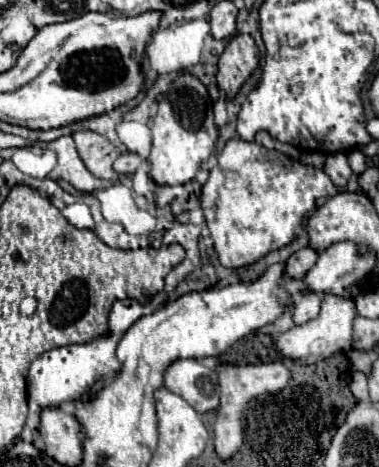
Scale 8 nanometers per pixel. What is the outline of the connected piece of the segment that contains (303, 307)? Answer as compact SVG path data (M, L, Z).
M291 280L285 284L285 289L291 293L294 301L293 319L297 325L307 323L309 319L319 315L321 297L306 289L304 280Z

